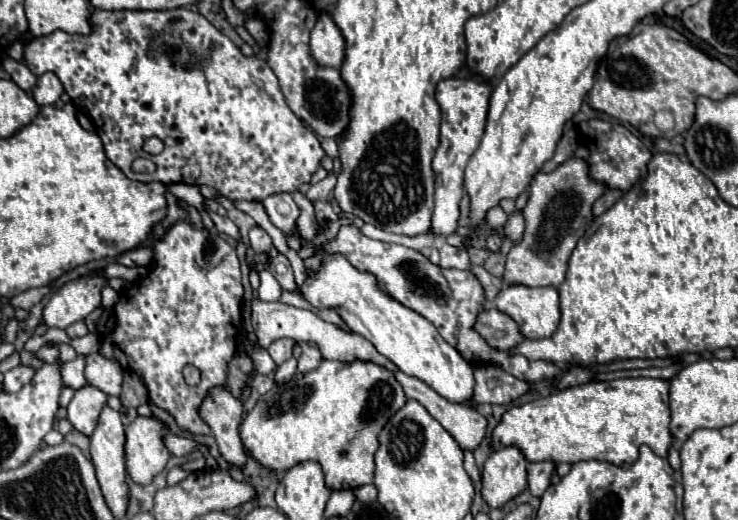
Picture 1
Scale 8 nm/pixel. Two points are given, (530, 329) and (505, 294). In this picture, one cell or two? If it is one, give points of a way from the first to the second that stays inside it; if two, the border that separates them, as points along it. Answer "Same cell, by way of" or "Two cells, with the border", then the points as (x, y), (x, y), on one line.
Same cell, by way of (532, 327), (515, 295)

